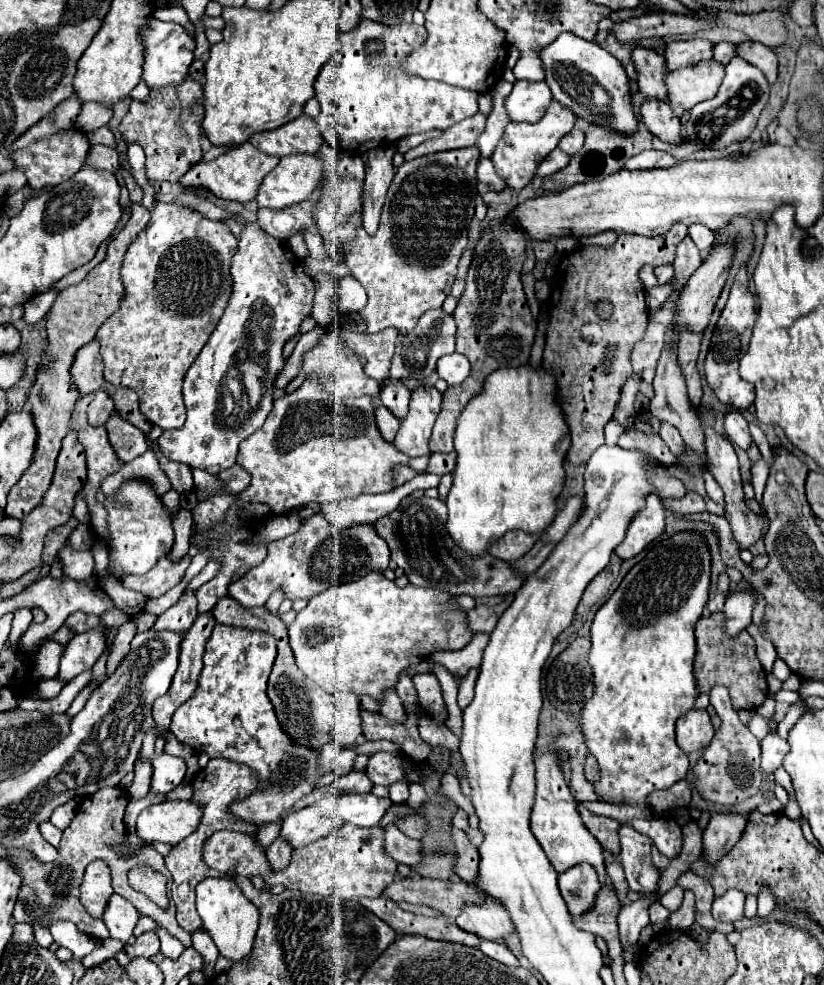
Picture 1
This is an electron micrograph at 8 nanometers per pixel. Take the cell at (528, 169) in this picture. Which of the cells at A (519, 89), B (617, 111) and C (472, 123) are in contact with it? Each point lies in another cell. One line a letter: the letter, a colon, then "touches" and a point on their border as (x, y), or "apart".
A: touches (534, 121)
B: touches (568, 109)
C: apart

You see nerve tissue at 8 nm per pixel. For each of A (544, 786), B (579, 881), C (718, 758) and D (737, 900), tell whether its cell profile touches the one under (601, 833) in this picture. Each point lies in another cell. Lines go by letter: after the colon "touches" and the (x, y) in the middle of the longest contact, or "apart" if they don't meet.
A: touches (588, 828)
B: apart
C: apart
D: apart

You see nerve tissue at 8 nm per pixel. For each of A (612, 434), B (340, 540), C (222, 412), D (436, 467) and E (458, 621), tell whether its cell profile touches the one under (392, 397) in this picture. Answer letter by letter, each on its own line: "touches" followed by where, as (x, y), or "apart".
A: apart
B: apart
C: apart
D: apart
E: apart

